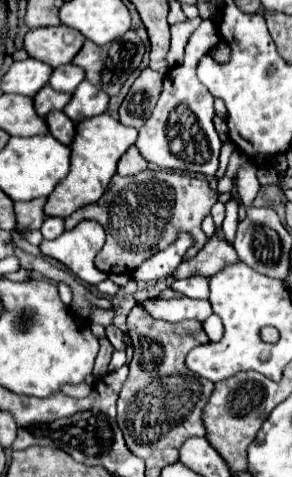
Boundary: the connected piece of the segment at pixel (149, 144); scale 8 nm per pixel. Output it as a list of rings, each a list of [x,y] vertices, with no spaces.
[[[202,20],[196,32],[190,36],[184,60],[172,68],[168,68],[164,76],[164,90],[162,96],[146,120],[146,124],[138,132],[136,148],[146,158],[146,162],[154,164],[156,168],[168,170],[190,170],[200,172],[206,176],[214,176],[218,170],[218,156],[220,156],[220,138],[214,130],[212,116],[214,116],[214,96],[208,92],[204,84],[196,78],[198,62],[208,54],[208,50],[220,42],[218,28],[212,20]]]

